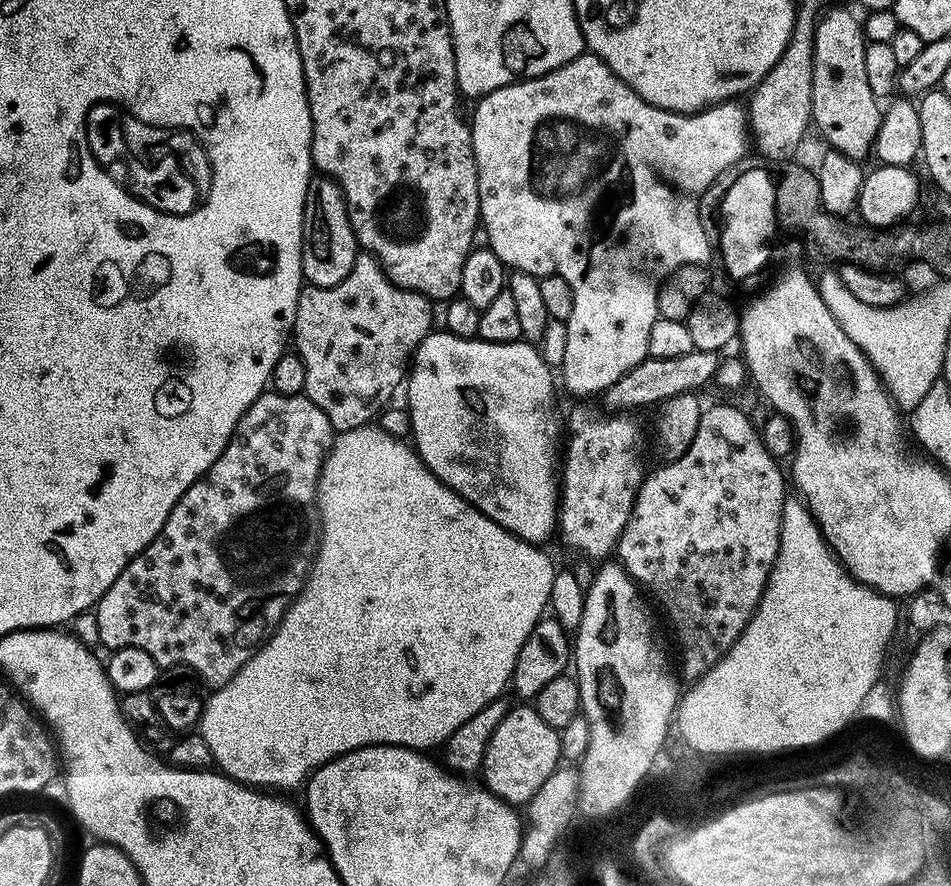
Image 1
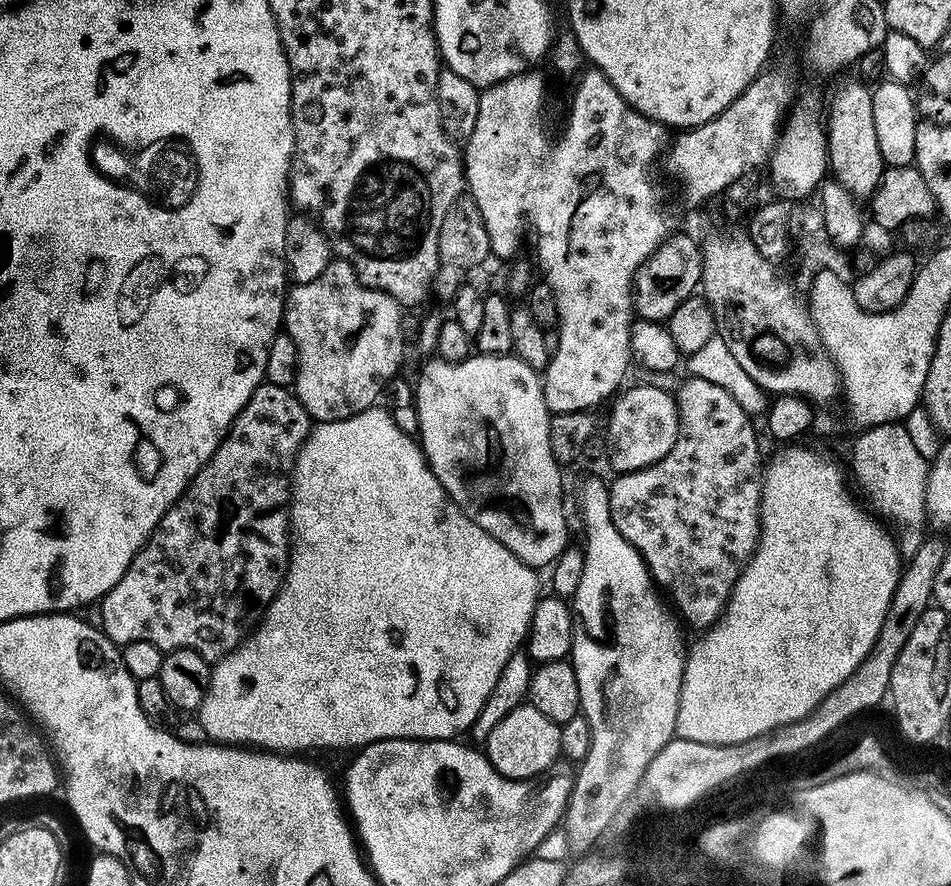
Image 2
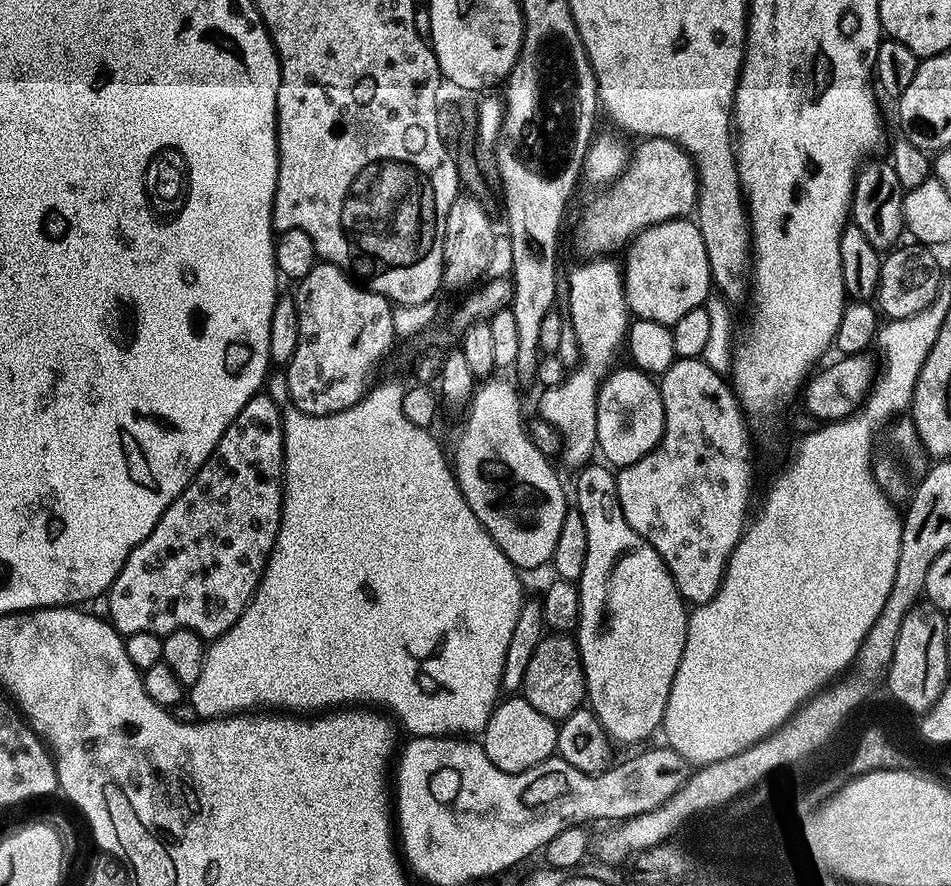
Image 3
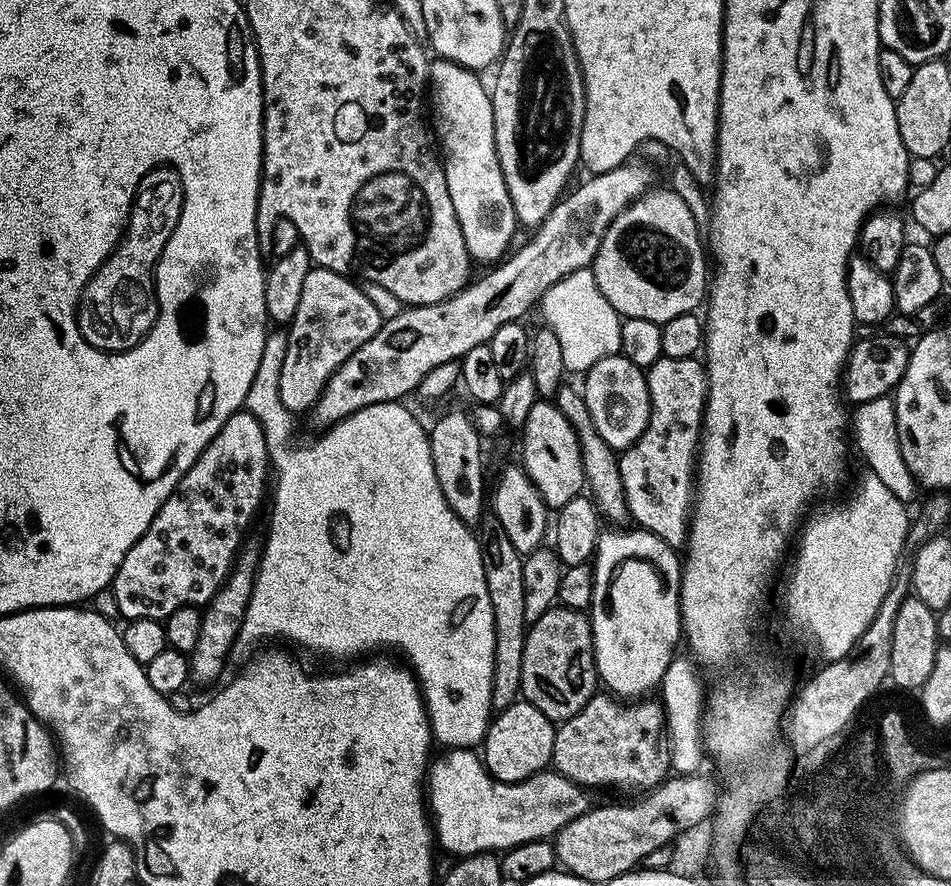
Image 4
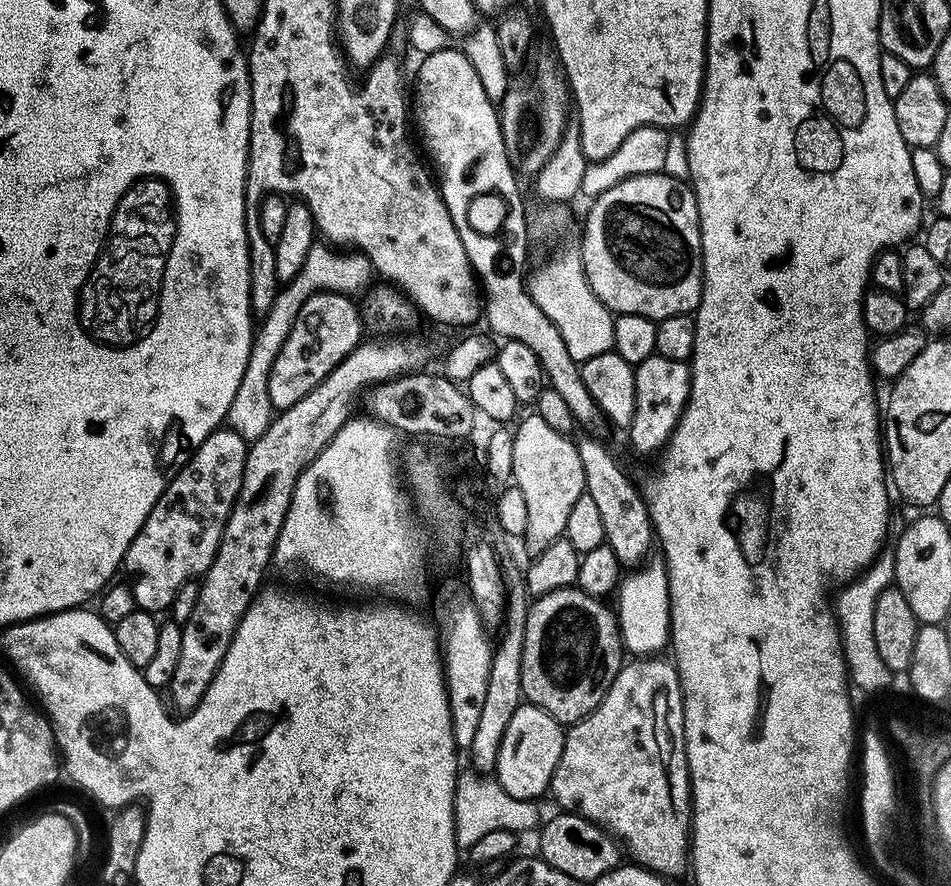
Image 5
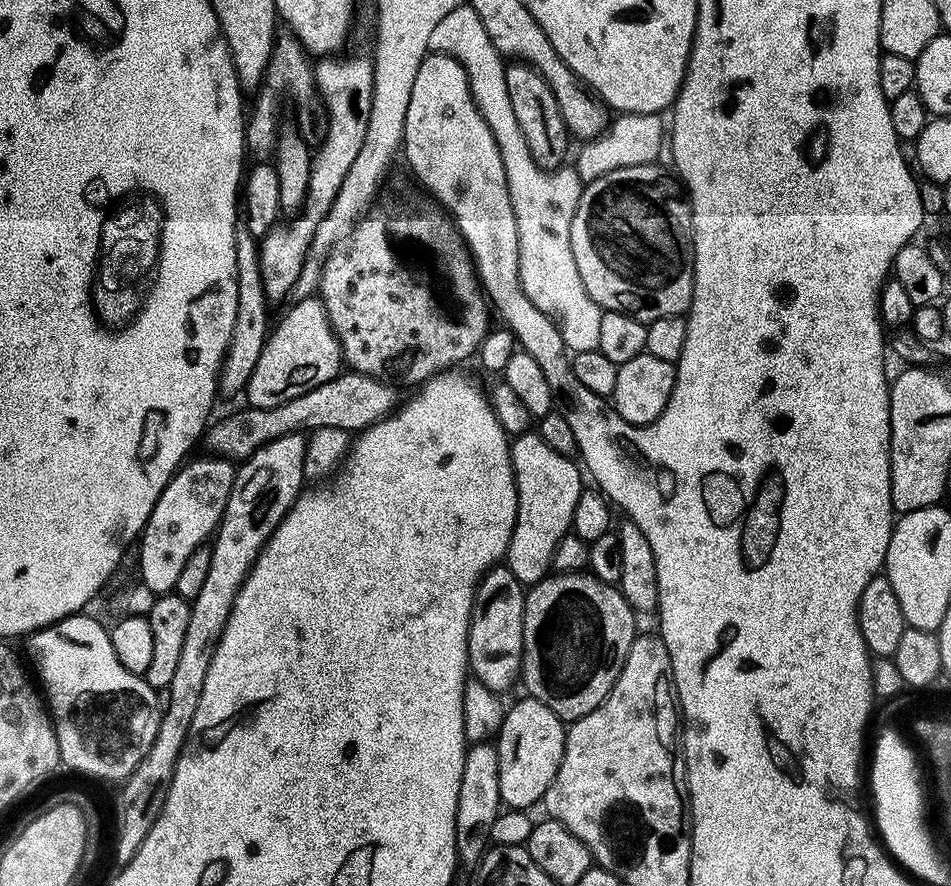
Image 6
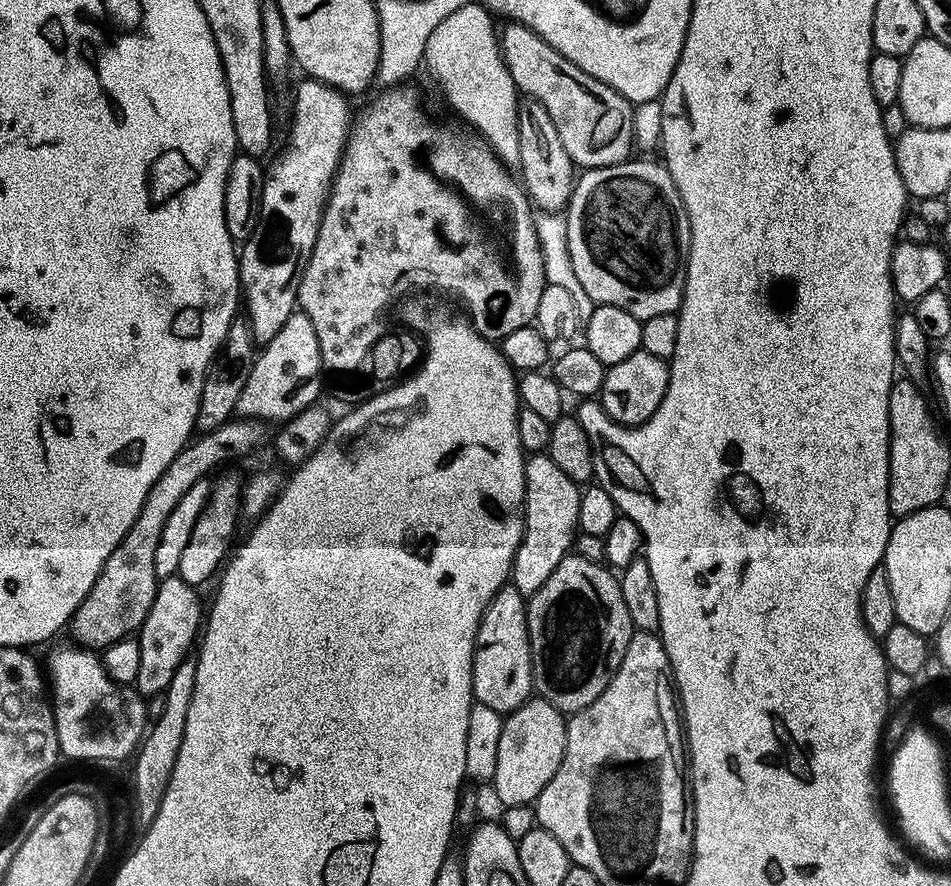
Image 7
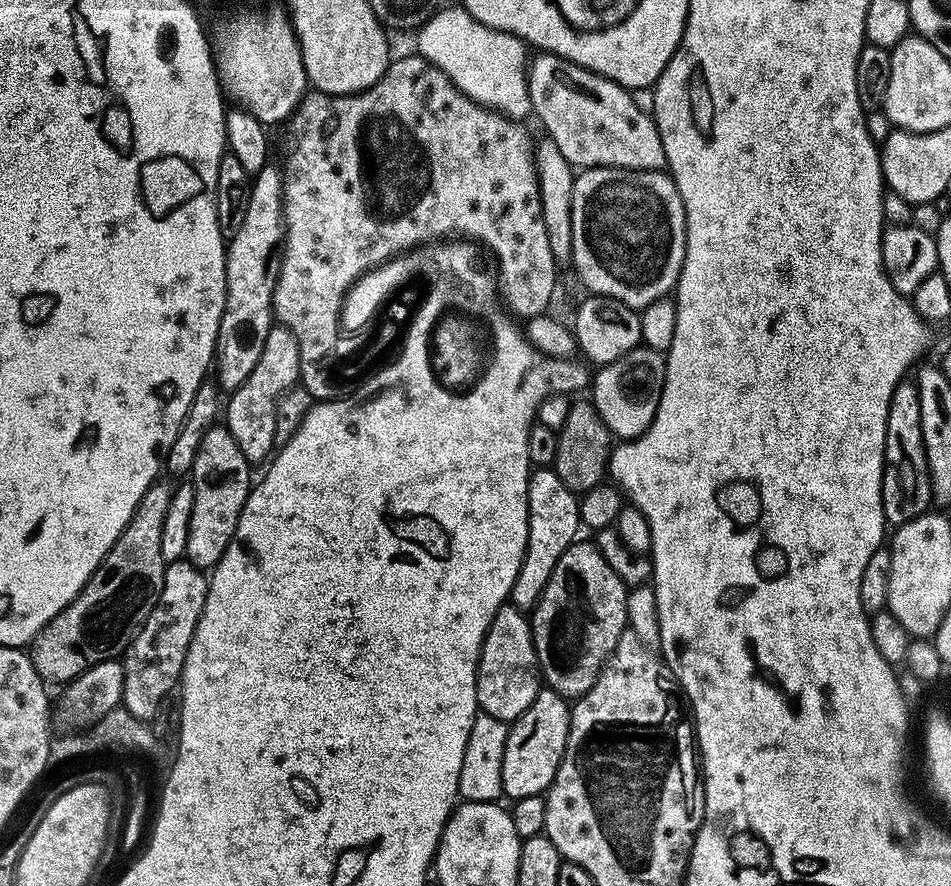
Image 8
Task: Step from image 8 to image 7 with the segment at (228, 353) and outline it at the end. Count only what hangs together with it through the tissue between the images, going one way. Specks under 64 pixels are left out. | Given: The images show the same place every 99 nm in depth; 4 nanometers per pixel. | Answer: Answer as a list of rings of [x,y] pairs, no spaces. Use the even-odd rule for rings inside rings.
[[[311,78],[301,81],[296,88],[296,105],[292,108],[292,129],[288,132],[288,141],[285,142],[280,157],[266,168],[256,229],[248,240],[243,241],[238,252],[242,308],[243,311],[244,308],[248,311],[246,319],[252,328],[252,339],[260,346],[268,344],[270,338],[282,330],[286,318],[297,311],[296,294],[300,279],[316,245],[324,205],[328,202],[332,180],[336,177],[340,158],[344,155],[344,143],[348,141],[348,130],[354,119],[354,108],[348,105],[349,97],[340,89]]]

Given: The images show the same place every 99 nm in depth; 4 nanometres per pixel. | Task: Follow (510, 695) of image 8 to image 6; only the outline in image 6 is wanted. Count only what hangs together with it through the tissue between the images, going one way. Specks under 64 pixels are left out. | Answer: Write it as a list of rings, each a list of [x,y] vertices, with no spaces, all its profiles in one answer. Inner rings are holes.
[[[497,566],[488,569],[483,576],[480,577],[476,586],[476,600],[472,603],[472,621],[468,627],[468,666],[471,675],[475,679],[481,680],[491,692],[497,694],[504,694],[507,688],[512,688],[522,676],[522,669],[524,667],[524,638],[523,638],[523,608],[524,608],[524,597],[525,597],[525,585],[518,582],[518,578],[514,578],[514,574],[506,566]]]

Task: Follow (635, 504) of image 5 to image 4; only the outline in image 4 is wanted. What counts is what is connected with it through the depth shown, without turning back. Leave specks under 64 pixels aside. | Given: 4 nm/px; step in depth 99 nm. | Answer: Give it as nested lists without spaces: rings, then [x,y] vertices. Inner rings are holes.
[[[565,382],[561,384],[556,392],[554,403],[558,410],[562,410],[562,414],[566,414],[570,426],[576,431],[576,437],[580,443],[580,453],[582,454],[586,488],[591,495],[592,501],[596,504],[596,511],[600,513],[601,517],[603,517],[607,523],[608,520],[612,523],[609,525],[623,525],[620,523],[622,523],[624,519],[627,521],[630,515],[628,512],[628,503],[626,502],[626,494],[624,493],[624,486],[622,484],[620,462],[613,448],[606,446],[606,442],[602,442],[602,438],[594,426],[594,418],[590,418],[590,410],[586,410],[583,391],[581,391],[577,385],[575,388],[571,382]]]

